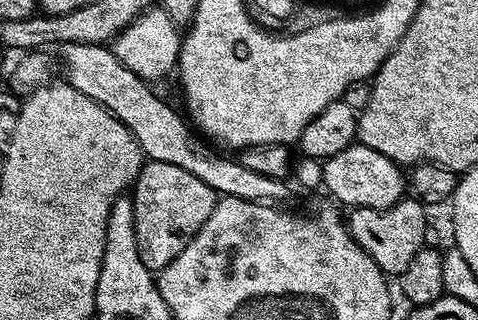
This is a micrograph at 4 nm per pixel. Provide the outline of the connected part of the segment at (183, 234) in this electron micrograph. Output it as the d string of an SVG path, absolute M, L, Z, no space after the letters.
M149 161L137 174L137 180L131 188L131 198L135 209L135 241L139 245L139 258L149 271L159 273L167 265L171 265L171 261L175 261L175 257L179 257L179 253L187 249L199 229L203 229L219 196L211 189L211 185L203 185L203 181L195 177L195 173L187 173L187 169L179 169L179 165L163 165Z

